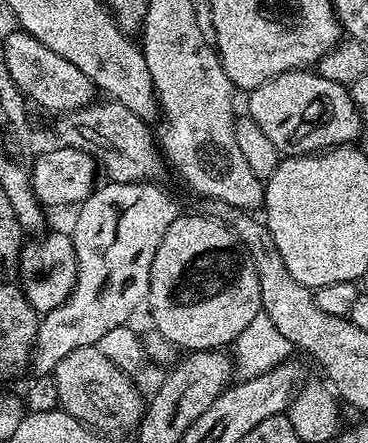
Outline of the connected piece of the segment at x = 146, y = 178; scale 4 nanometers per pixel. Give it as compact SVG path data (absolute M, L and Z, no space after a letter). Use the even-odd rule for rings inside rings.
M93 100L88 106L83 106L82 108L78 108L77 110L69 110L67 112L61 113L59 115L60 118L56 122L56 142L61 146L69 146L70 148L78 148L82 152L86 152L91 158L95 160L98 164L99 169L101 171L104 170L108 173L107 177L114 182L156 182L160 180L160 177L163 176L164 170L166 171L166 159L158 145L157 135L154 133L154 130L151 130L149 123L145 121L145 119L139 118L138 116L134 116L134 112L130 112L130 108L126 108L126 104L122 104L121 102L117 102L115 100L103 100L104 102L100 102L101 100Z

